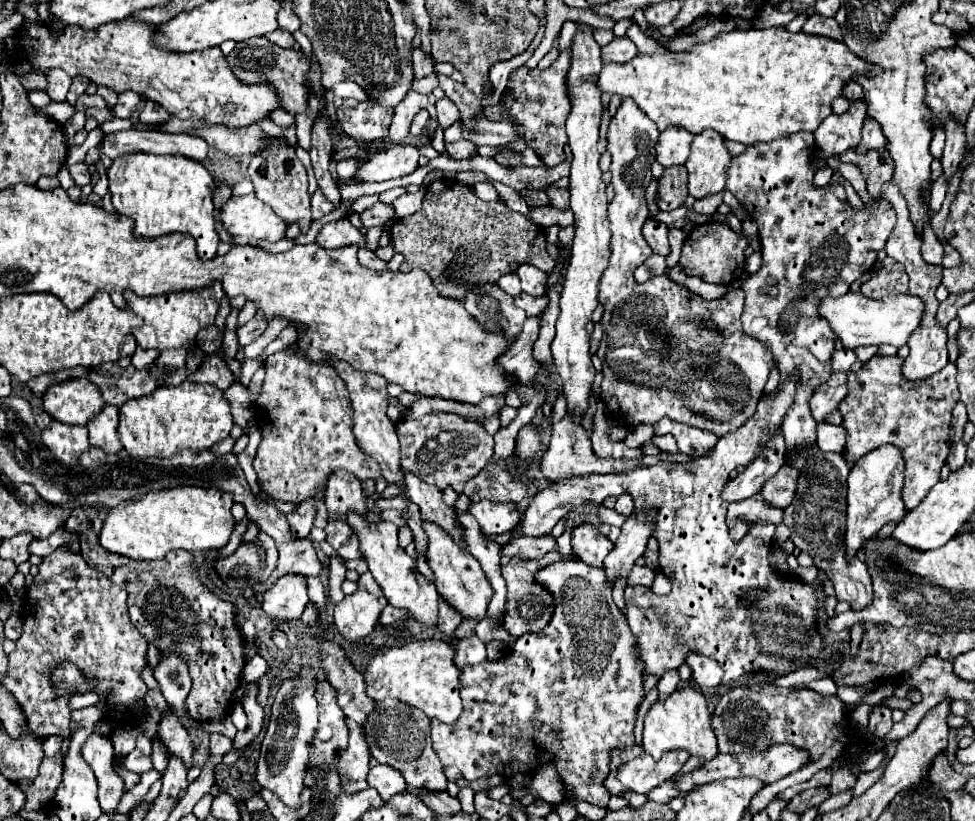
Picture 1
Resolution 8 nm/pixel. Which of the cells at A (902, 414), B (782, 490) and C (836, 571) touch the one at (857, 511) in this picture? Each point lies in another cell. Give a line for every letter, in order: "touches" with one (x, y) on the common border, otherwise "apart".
A: touches (904, 468)
B: apart
C: touches (845, 516)

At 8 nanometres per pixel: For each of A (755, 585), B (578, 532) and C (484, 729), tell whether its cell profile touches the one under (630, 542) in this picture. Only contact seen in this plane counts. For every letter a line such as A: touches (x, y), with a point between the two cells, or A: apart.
A: touches (653, 524)
B: touches (608, 554)
C: touches (606, 577)

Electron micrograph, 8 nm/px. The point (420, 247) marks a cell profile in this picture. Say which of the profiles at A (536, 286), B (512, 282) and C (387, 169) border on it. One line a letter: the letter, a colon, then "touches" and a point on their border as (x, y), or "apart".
A: touches (532, 265)
B: touches (505, 275)
C: apart

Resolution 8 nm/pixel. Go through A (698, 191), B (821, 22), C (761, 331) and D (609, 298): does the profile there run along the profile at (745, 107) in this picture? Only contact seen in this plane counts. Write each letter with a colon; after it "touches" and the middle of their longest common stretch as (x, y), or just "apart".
A: touches (712, 129)
B: touches (821, 35)
C: touches (781, 136)
D: touches (643, 111)

